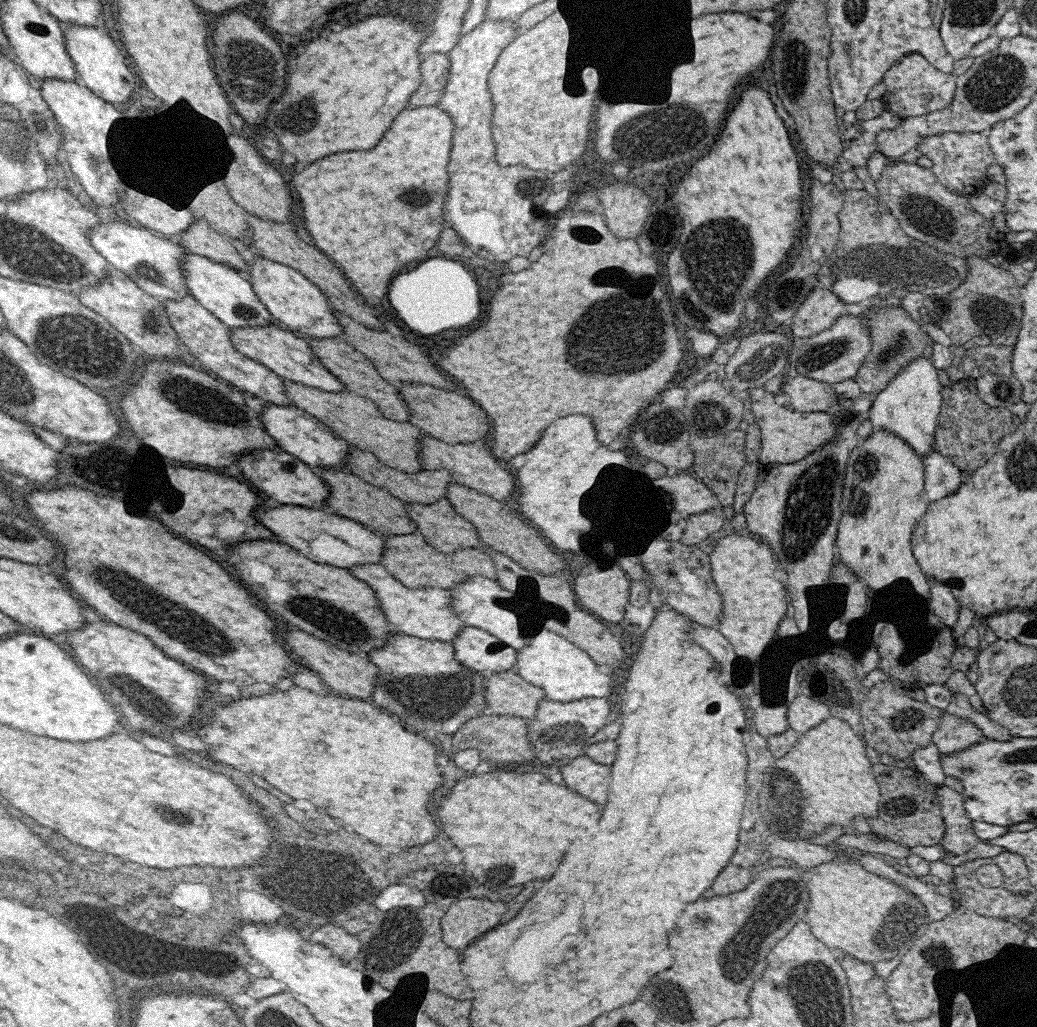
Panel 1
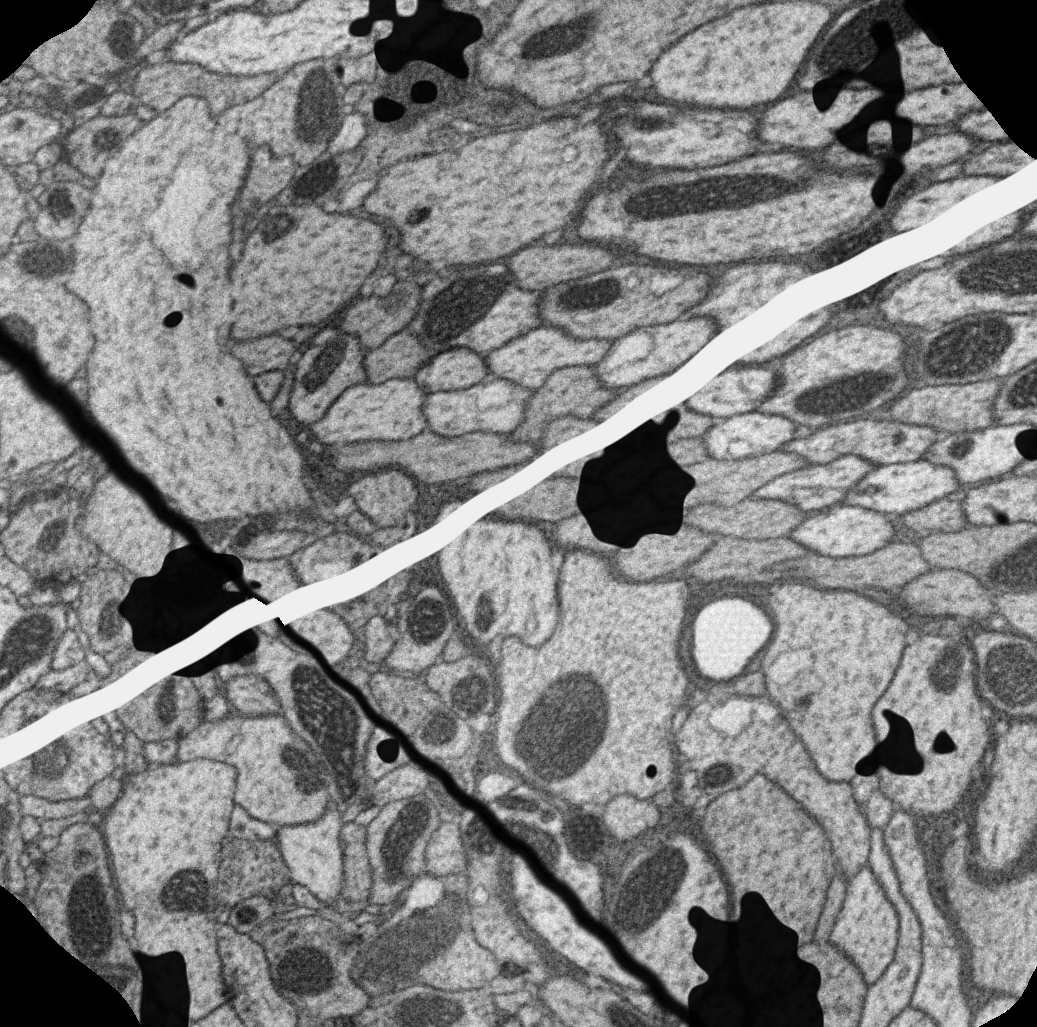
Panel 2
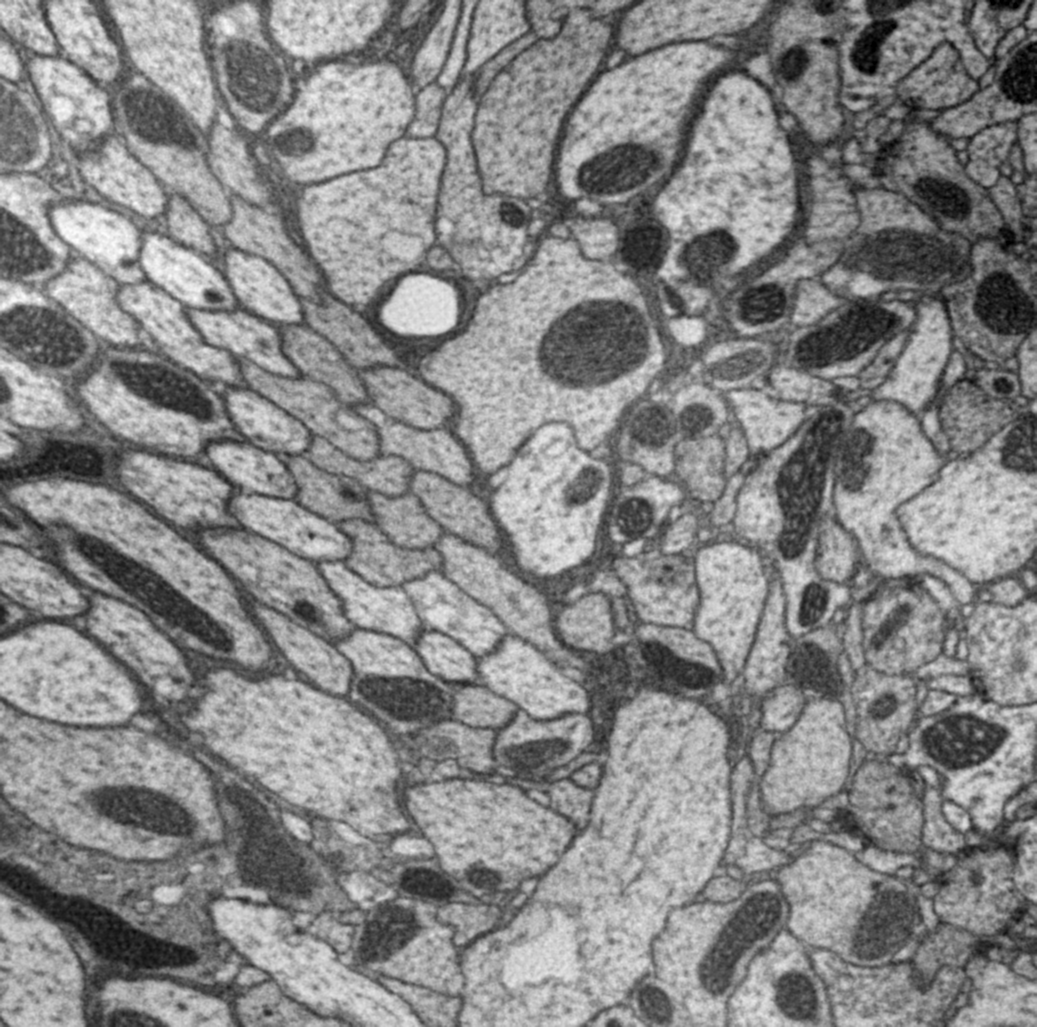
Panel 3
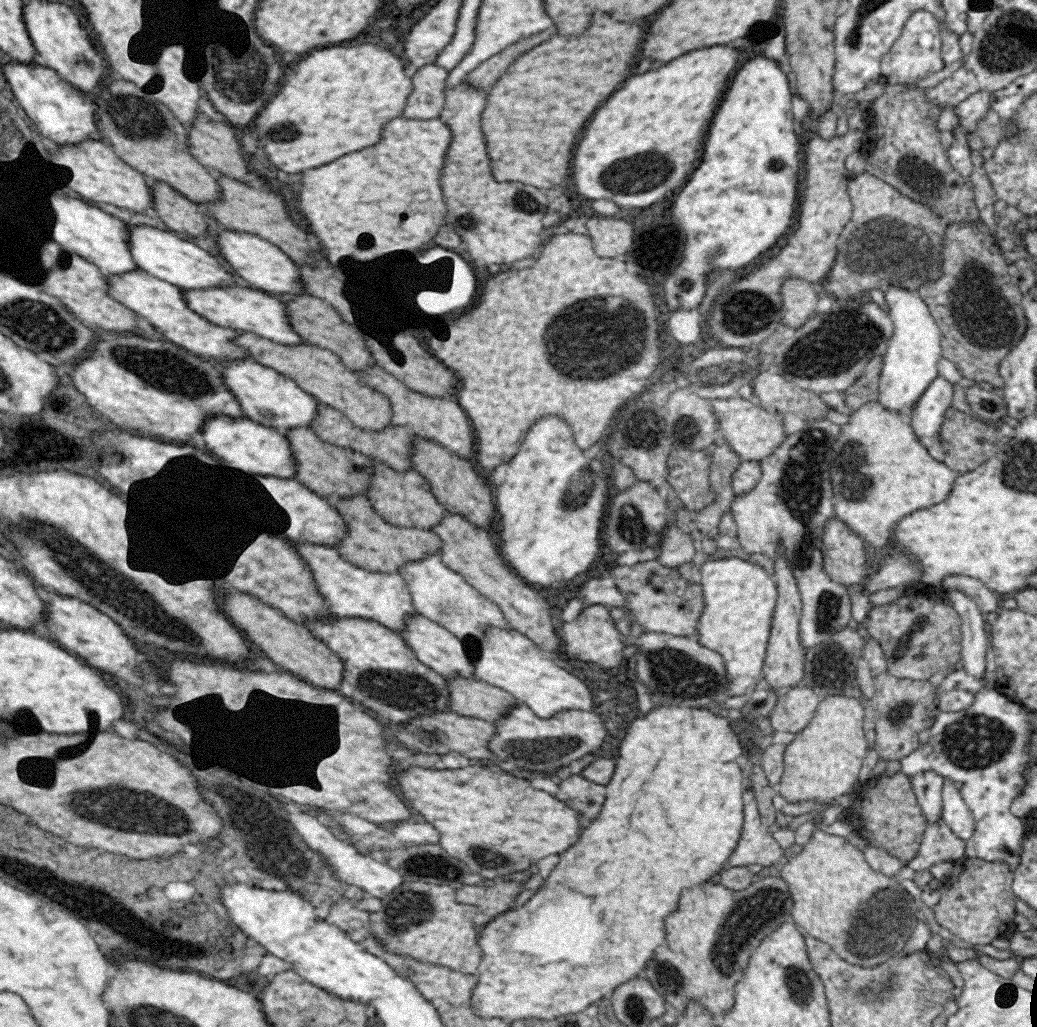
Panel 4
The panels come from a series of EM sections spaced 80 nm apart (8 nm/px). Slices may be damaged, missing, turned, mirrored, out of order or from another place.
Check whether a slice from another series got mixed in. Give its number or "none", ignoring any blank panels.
none

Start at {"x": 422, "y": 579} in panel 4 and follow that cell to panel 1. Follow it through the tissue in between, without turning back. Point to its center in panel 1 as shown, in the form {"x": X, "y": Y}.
{"x": 479, "y": 602}

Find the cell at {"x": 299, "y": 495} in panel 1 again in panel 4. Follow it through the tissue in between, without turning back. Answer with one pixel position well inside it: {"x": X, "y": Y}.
{"x": 259, "y": 450}

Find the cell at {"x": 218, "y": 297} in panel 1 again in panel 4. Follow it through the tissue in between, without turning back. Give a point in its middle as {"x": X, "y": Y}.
{"x": 159, "y": 252}

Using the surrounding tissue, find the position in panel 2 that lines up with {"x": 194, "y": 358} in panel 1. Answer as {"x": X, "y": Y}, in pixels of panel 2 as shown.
{"x": 862, "y": 422}

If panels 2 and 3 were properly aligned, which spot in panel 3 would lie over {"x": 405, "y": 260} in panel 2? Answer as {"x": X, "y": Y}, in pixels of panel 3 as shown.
{"x": 424, "y": 772}

